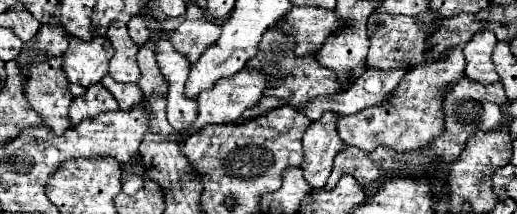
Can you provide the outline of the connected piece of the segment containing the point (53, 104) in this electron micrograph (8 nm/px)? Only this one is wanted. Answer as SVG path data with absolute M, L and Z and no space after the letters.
M61 57L45 59L43 63L31 65L25 95L31 107L41 115L43 123L57 135L69 129L69 105L73 95L67 89L69 81L61 69Z

